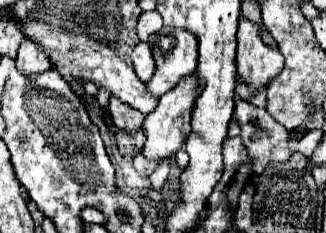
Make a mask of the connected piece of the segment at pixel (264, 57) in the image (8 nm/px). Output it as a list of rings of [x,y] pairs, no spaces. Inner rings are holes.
[[[241,18],[237,30],[237,72],[241,80],[253,92],[261,92],[281,70],[281,52],[267,48],[259,36],[259,26]]]

